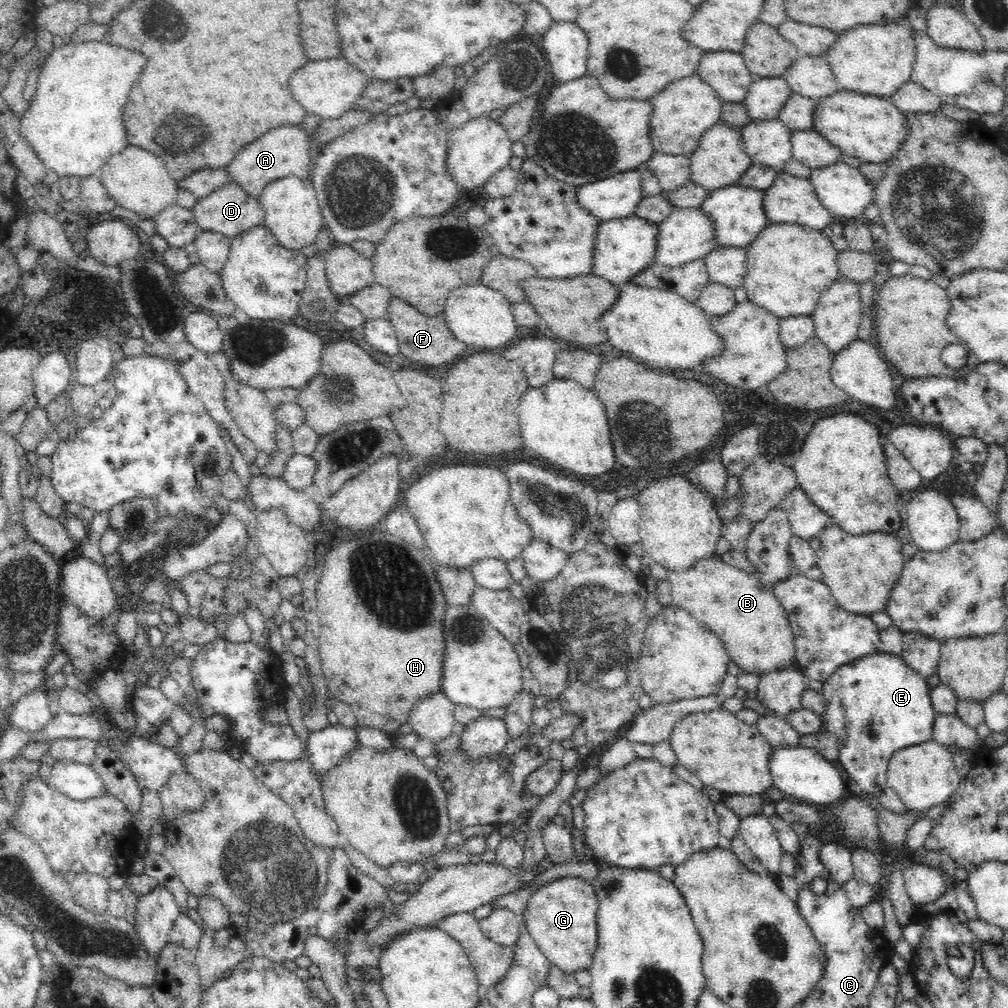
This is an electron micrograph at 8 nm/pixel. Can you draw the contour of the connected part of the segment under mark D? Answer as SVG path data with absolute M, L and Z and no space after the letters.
M232 180L207 194L204 198L198 199L190 209L201 231L219 232L231 239L252 227L263 224L263 210L258 199L250 196L237 185L236 181Z

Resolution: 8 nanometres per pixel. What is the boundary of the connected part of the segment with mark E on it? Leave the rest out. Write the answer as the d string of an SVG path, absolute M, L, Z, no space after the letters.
M878 651L874 654L867 654L858 660L853 660L852 662L846 663L845 665L839 666L838 670L832 673L823 684L822 694L825 698L825 711L822 716L824 731L828 732L830 735L836 738L836 744L839 748L838 760L842 763L846 771L849 773L850 778L856 780L856 783L860 785L860 788L864 789L864 794L874 795L874 797L879 798L879 794L882 789L887 786L887 766L889 760L902 749L909 748L910 746L920 745L928 741L933 741L933 730L934 728L934 718L938 714L934 711L932 707L932 699L930 698L931 687L928 685L928 681L922 675L916 673L908 666L901 656L896 654L886 653L886 651Z

